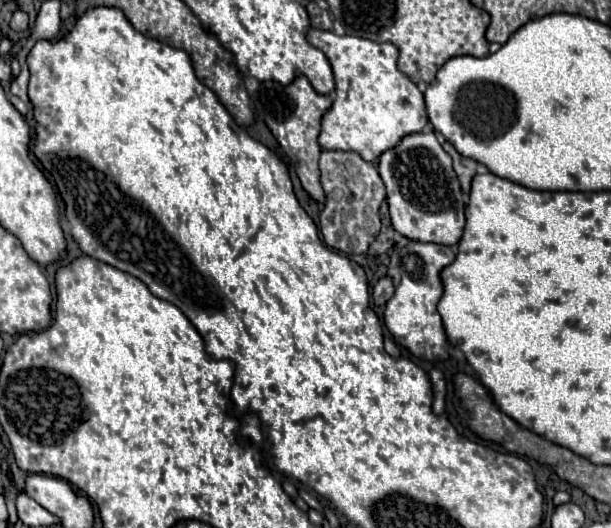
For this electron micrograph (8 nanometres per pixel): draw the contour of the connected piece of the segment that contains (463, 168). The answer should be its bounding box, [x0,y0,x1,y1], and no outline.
[443,141,477,195]

